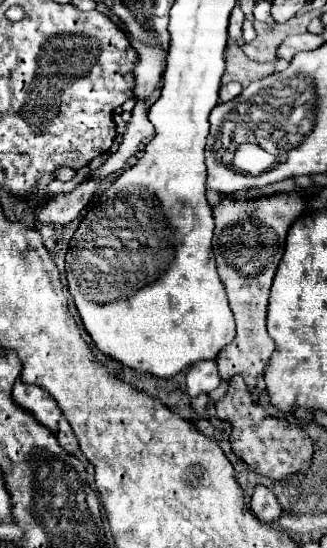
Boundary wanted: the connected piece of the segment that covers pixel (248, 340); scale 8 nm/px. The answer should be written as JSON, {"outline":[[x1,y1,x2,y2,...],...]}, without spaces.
{"outline":[[299,189,271,195,271,197,261,197,261,199,223,199,217,207,213,207,213,217,215,217,215,235,213,235,213,253,217,259,217,271,219,277,225,285,225,291,229,295,229,305,237,321,237,335,235,339,219,353,217,363,219,363,219,375,221,379,231,379,233,375,241,375,247,383,247,387,255,387,255,379,265,373,267,361,271,353,275,351,275,343,267,333,267,299,269,299,269,289,273,283,273,275,277,271,277,265,283,257,285,251,285,237,289,227,297,217,305,213,305,195]]}

